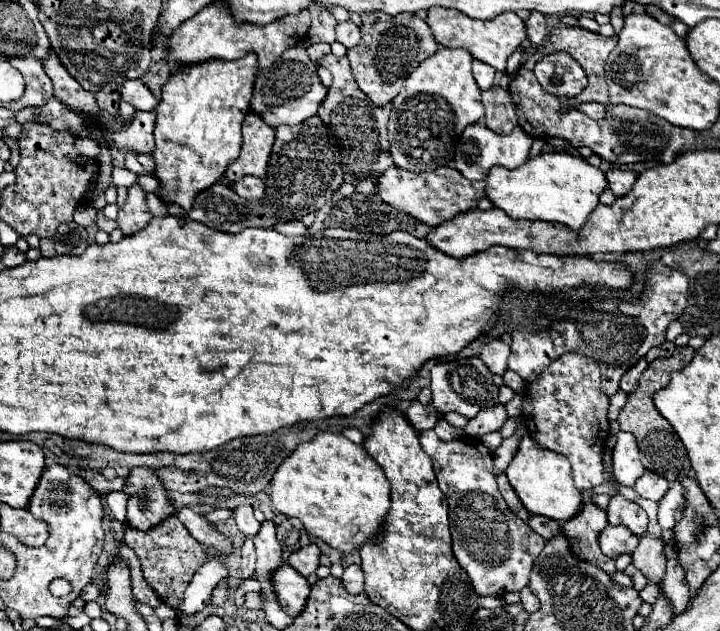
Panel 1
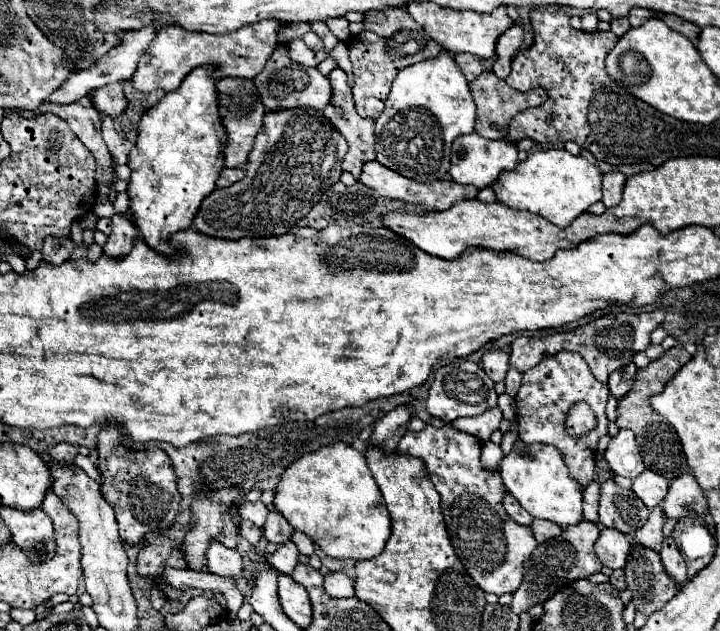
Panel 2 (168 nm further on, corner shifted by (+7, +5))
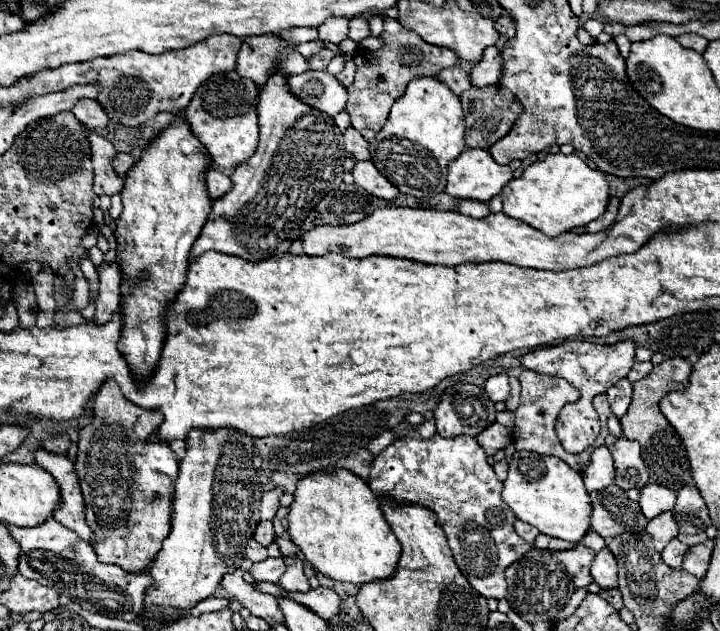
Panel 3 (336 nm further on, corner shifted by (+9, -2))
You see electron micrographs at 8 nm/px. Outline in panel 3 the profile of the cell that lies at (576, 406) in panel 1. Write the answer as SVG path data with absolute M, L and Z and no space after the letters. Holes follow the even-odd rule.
M522 370L522 374L520 374L518 380L522 384L522 392L520 392L520 406L514 412L516 414L516 426L512 430L516 450L530 450L530 452L538 452L538 454L552 454L552 456L558 456L560 460L564 460L572 470L584 472L586 466L588 466L588 462L590 462L590 454L594 452L594 448L602 446L604 438L608 436L606 420L610 416L610 406L608 406L606 394L594 396L594 408L596 408L596 412L600 416L600 422L602 422L602 434L582 454L570 454L570 452L566 452L560 446L560 442L556 438L556 432L554 432L554 422L556 422L560 410L564 408L564 404L576 402L580 398L580 392L576 392L576 388L572 384L568 384L564 378L550 376L550 374L538 374L538 372L532 372L532 370Z

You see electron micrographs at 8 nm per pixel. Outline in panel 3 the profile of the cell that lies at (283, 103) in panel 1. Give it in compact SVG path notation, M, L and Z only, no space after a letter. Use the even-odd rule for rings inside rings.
M308 70L299 75L287 76L287 82L293 94L330 117L346 108L346 88L334 76L330 76L328 84L328 74L322 76L322 80L316 80L316 72Z

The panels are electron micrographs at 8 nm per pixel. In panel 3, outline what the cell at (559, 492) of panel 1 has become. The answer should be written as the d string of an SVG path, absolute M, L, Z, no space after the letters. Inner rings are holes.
M514 452L510 460L508 478L502 488L504 502L512 508L516 518L532 524L542 534L580 542L590 528L590 496L584 488L582 474L572 470L556 456L542 456L534 452Z

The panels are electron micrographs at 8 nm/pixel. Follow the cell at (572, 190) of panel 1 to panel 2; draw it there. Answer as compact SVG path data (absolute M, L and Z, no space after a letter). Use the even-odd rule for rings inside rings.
M548 149L532 153L514 171L504 171L492 185L500 203L536 213L556 227L568 227L578 215L586 213L590 205L602 201L602 173L584 157L574 157L566 149Z

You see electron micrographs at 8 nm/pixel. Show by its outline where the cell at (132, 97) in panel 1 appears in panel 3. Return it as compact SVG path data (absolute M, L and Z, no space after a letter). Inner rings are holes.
M84 98L80 100L74 108L72 114L88 128L104 128L108 124L108 114L104 112L104 108L100 108L100 104L96 104L96 100L92 98Z

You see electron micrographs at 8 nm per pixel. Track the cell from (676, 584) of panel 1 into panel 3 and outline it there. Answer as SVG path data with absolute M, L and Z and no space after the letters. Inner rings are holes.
M674 538L674 540L670 540L668 546L664 548L664 552L662 552L662 560L664 560L670 568L682 570L682 556L684 556L686 550L688 550L688 546L682 544L682 542L678 542L678 540Z

